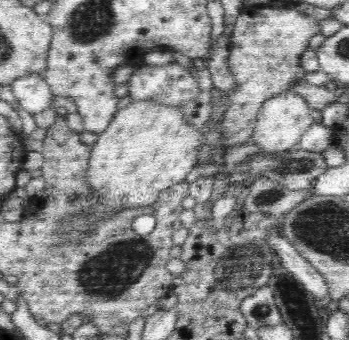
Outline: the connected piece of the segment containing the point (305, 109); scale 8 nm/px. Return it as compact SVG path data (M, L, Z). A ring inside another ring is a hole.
M289 89L267 98L256 117L254 131L251 133L252 140L267 155L297 148L306 129L314 123L310 109L309 103L300 94Z

